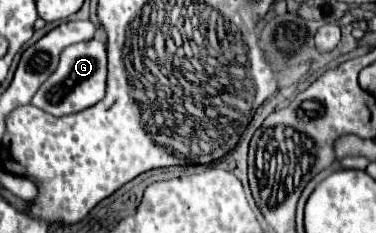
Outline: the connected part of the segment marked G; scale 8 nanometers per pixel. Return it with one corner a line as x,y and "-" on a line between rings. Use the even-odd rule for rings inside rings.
91,39
85,43
69,45
61,53
57,71
39,87
39,91
31,99
31,105
39,107
41,111
53,117
63,117
83,111
105,97
105,79
107,79
107,49
103,41

